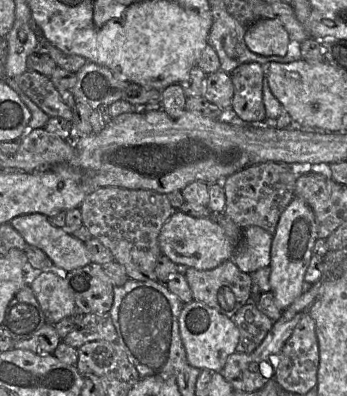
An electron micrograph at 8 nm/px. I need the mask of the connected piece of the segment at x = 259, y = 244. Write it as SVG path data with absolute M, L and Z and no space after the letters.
M258 226L243 228L242 239L231 260L245 273L270 266L273 235Z

